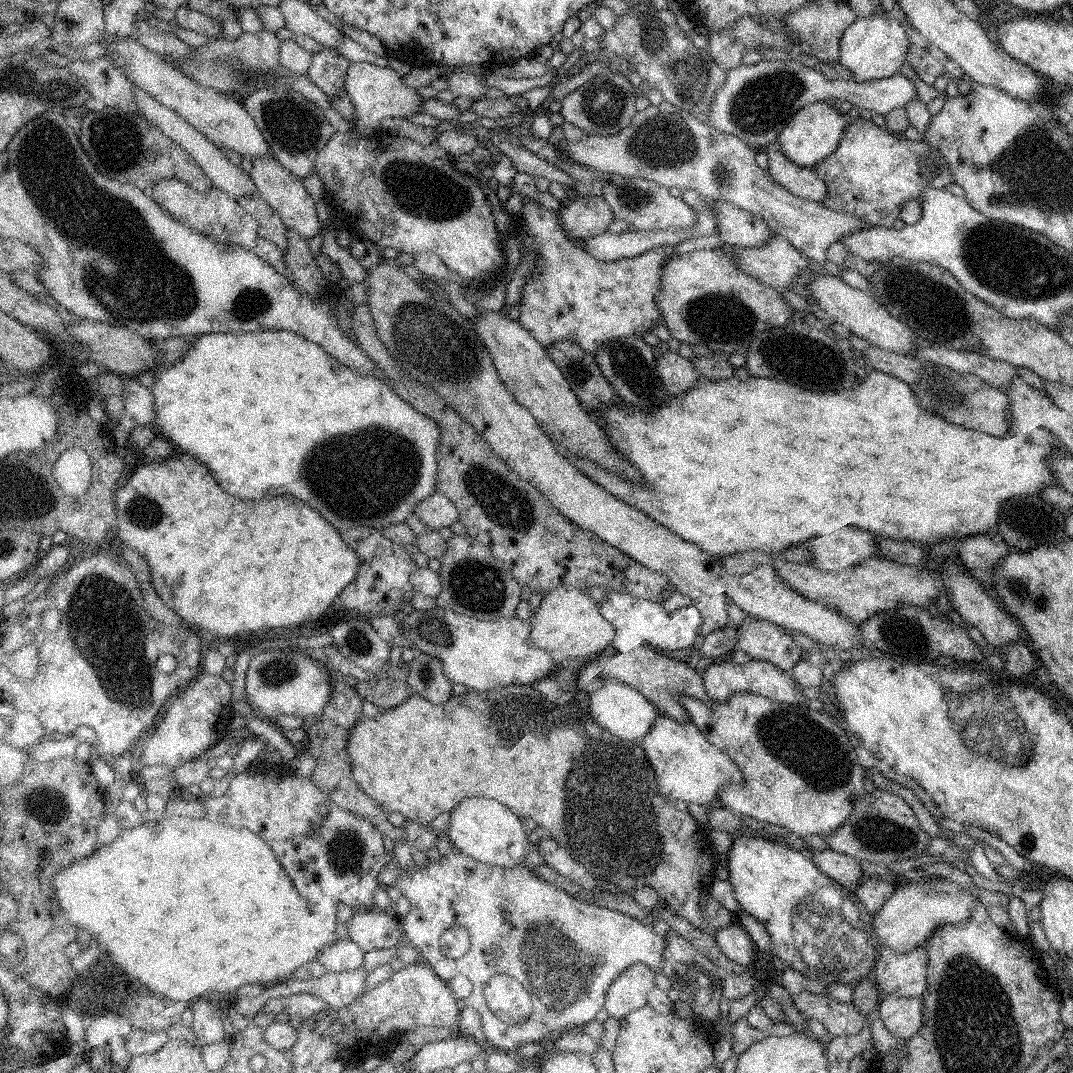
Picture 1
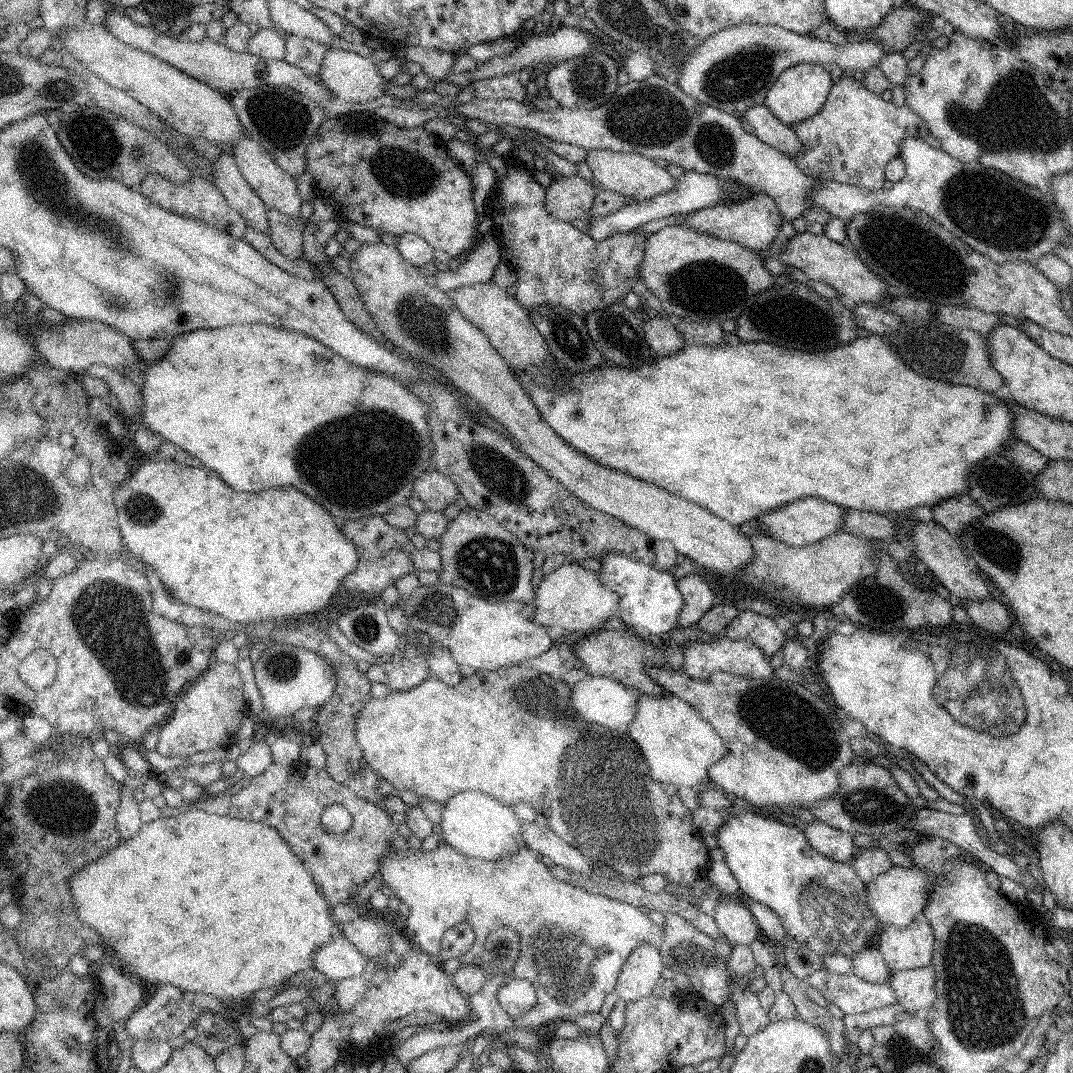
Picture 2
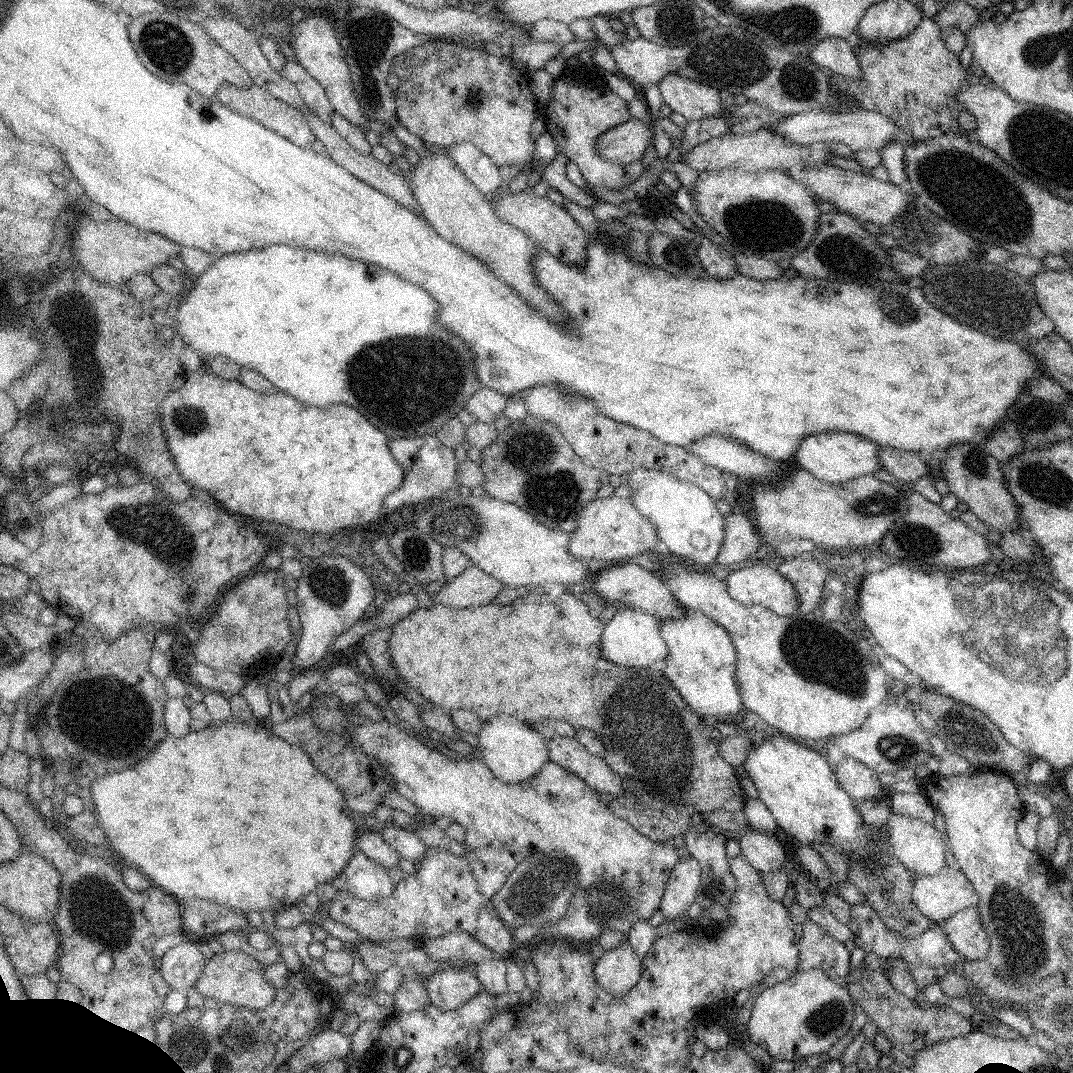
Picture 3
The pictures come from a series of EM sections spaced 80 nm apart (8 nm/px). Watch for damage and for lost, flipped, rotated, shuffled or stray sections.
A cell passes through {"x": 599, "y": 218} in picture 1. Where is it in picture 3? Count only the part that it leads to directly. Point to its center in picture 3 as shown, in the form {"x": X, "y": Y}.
{"x": 626, "y": 144}

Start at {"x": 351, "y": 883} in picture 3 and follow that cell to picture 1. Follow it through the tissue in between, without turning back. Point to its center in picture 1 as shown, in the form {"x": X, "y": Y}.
{"x": 346, "y": 956}

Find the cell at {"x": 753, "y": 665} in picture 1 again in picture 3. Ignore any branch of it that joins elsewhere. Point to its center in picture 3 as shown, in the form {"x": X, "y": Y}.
{"x": 759, "y": 585}

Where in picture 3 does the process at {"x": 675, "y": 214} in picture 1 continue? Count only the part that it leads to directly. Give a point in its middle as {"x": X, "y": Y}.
{"x": 695, "y": 102}

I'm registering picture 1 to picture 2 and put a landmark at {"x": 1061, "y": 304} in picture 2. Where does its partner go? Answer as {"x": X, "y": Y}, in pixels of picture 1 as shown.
{"x": 1066, "y": 353}

